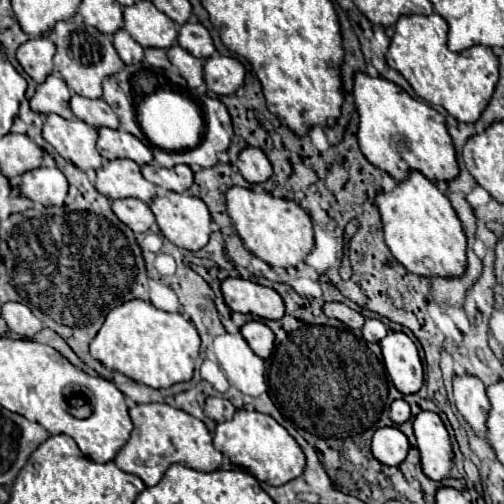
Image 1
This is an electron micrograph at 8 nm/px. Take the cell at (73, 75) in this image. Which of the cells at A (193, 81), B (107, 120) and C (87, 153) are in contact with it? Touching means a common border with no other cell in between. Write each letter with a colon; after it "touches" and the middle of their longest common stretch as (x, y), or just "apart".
A: apart
B: touches (86, 96)
C: apart

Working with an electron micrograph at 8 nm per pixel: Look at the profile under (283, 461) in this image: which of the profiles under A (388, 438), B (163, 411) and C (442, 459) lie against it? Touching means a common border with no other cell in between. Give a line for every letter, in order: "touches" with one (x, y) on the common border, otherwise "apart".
A: apart
B: touches (217, 448)
C: apart

